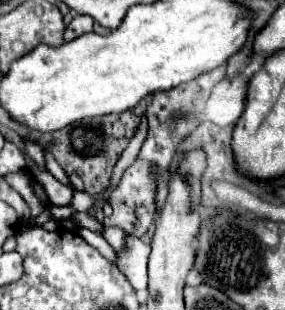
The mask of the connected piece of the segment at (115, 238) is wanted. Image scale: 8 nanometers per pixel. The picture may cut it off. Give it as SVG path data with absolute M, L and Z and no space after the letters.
M104 226L104 228L102 228L102 236L106 238L106 242L108 242L114 250L120 250L120 242L124 242L124 238L126 238L124 230L120 230L120 228L116 228L116 226Z

